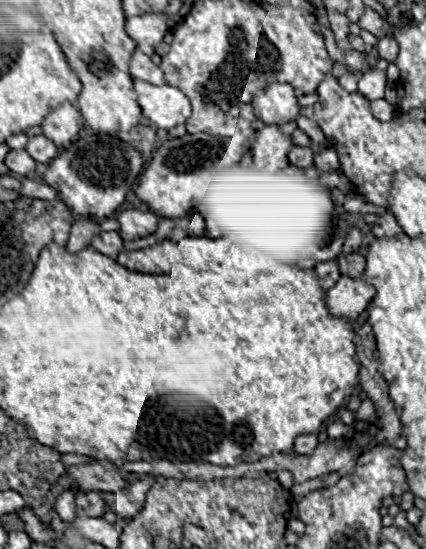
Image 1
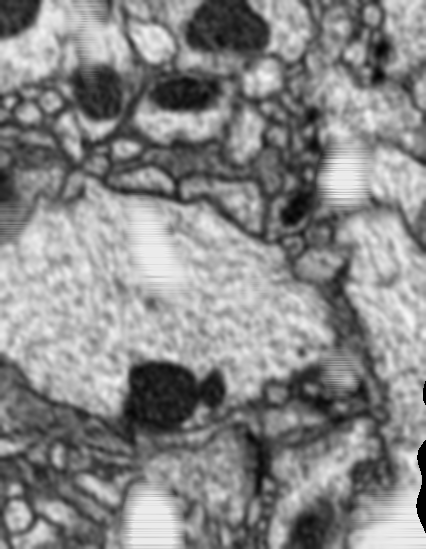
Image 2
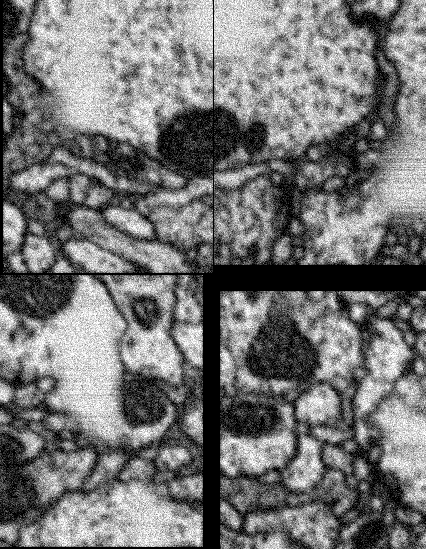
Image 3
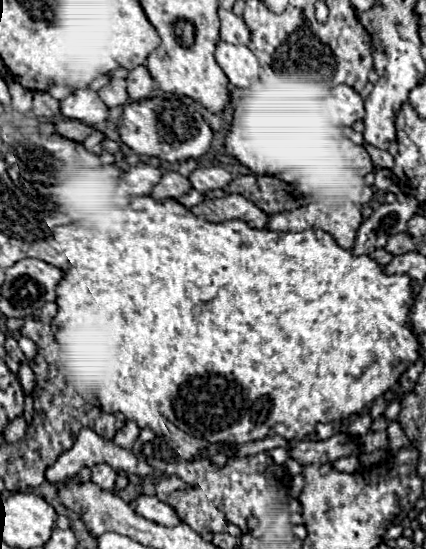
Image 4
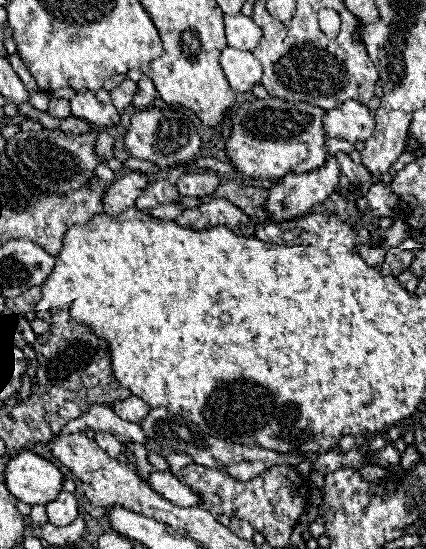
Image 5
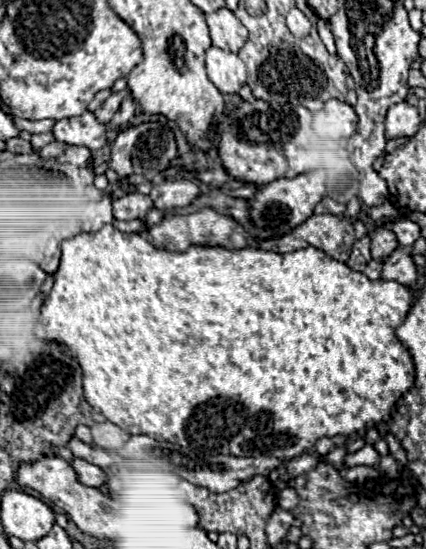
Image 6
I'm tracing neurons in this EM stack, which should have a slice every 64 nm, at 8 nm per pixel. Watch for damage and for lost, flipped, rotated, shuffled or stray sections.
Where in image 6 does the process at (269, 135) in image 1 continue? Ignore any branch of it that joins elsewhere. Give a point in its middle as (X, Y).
(287, 204)

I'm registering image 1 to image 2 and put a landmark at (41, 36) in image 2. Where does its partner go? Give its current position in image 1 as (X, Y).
(27, 81)

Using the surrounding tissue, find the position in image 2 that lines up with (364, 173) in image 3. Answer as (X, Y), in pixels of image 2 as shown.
(331, 422)

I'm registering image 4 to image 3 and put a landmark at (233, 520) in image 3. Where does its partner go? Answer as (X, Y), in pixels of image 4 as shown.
(256, 218)

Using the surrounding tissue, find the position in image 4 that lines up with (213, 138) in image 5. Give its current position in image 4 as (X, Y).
(221, 134)

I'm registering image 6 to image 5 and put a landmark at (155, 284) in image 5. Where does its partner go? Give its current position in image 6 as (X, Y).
(107, 305)

